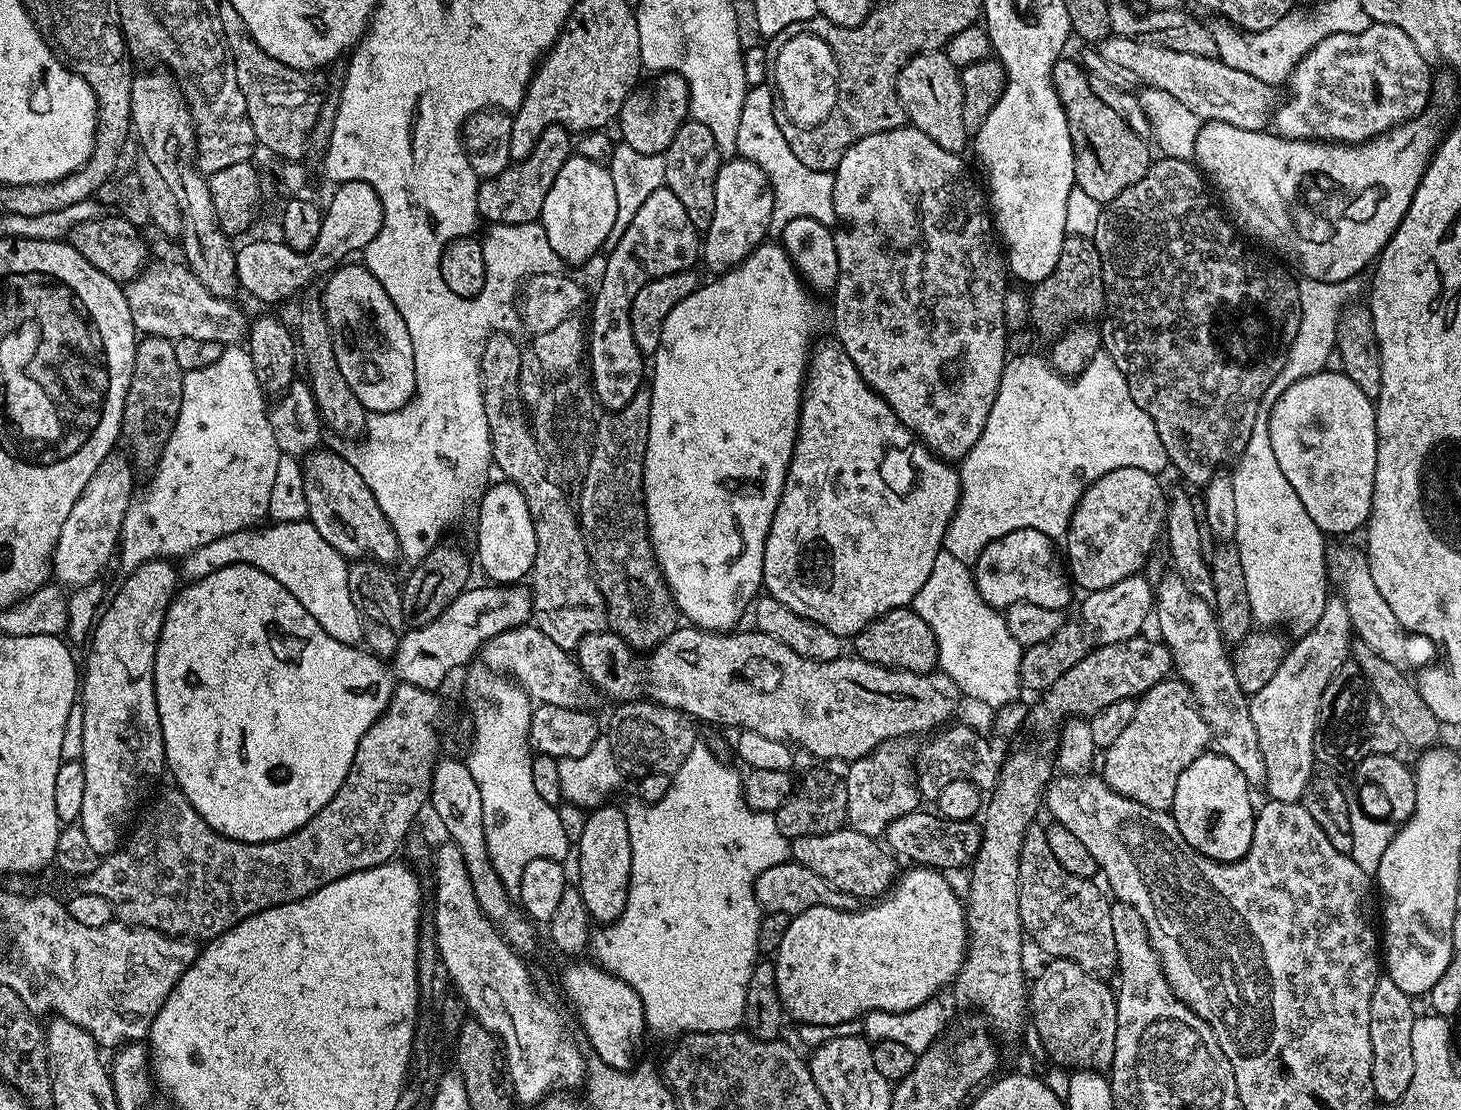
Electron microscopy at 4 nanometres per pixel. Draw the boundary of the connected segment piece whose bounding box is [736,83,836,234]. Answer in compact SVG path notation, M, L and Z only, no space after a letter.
M767 83L749 87L746 102L742 106L742 118L738 120L737 153L743 159L754 162L770 178L774 190L774 214L771 231L783 233L784 227L792 220L836 220L834 210L834 175L831 172L810 170L794 158L790 142L782 138L778 122L774 122L774 110L778 106L777 97Z

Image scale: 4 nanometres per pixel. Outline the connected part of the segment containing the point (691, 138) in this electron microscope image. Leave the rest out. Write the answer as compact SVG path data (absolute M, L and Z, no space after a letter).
M691 118L686 119L674 134L669 148L663 152L663 158L665 185L674 194L678 194L678 202L686 206L692 225L698 230L708 229L714 218L714 184L722 163L718 142L714 142L710 126L702 126L702 122Z

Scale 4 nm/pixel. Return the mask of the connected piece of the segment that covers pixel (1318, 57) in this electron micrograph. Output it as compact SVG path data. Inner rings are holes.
M1373 22L1366 30L1362 30L1362 34L1334 34L1328 36L1322 42L1318 42L1318 46L1314 46L1302 57L1291 76L1288 77L1286 81L1288 101L1285 104L1283 101L1275 109L1270 120L1271 127L1277 136L1283 136L1286 140L1318 140L1338 144L1361 145L1366 140L1373 140L1375 136L1380 136L1384 132L1389 132L1392 128L1397 128L1400 124L1405 124L1407 120L1412 119L1413 116L1419 116L1421 112L1429 107L1434 77L1428 73L1428 68L1430 68L1429 61L1424 60L1422 54L1418 54L1418 46L1414 46L1414 42L1410 42L1410 38L1406 34L1402 34L1402 30L1398 30L1398 26Z

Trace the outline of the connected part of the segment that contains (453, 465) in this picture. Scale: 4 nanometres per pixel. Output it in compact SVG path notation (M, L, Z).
M536 221L534 223L524 223L524 224L494 224L491 225L488 229L488 232L486 236L481 239L481 244L483 246L483 261L486 263L486 282L484 283L484 286L482 290L474 297L470 299L464 299L462 298L461 295L455 294L452 296L452 293L454 293L454 290L451 290L448 292L448 289L450 289L450 286L447 286L444 288L445 284L436 284L436 280L428 280L428 275L426 275L425 272L419 272L419 270L414 270L413 272L407 273L408 281L412 283L412 296L420 296L420 300L424 300L424 304L428 304L428 312L432 312L432 320L428 320L428 324L432 324L432 332L412 332L410 333L410 342L414 346L414 382L416 383L416 389L414 390L414 394L408 401L400 407L398 410L394 410L393 412L374 412L371 413L368 417L368 423L364 425L364 434L362 439L359 441L360 444L357 446L357 448L352 448L350 450L347 449L346 455L349 460L353 461L355 463L355 466L357 470L362 473L364 476L364 481L366 482L366 486L370 486L370 490L374 494L374 498L378 502L378 506L382 506L382 514L386 514L386 518L388 519L388 525L391 526L392 532L396 537L398 538L398 542L400 543L400 555L403 557L403 559L406 561L407 559L409 560L409 565L415 566L419 564L420 560L426 558L428 554L434 548L436 547L437 544L441 543L445 539L444 537L444 531L447 530L448 527L451 526L452 523L455 522L456 519L459 518L460 515L463 514L464 511L467 510L468 508L468 503L475 501L477 497L481 495L482 489L489 483L490 477L488 477L488 468L491 469L493 467L493 462L492 462L492 447L490 446L490 430L486 426L486 406L482 402L482 386L480 385L480 354L482 351L482 344L481 341L478 339L477 341L473 337L475 332L480 332L482 330L486 330L485 332L515 332L514 330L521 329L521 322L520 322L520 313L519 313L519 307L518 307L518 293L523 285L523 282L527 280L531 276L537 276L538 274L548 274L548 273L561 273L564 268L564 263L562 262L560 256L554 253L554 250L552 249L547 237L546 237L546 232L544 232L544 228L542 224L539 221Z

